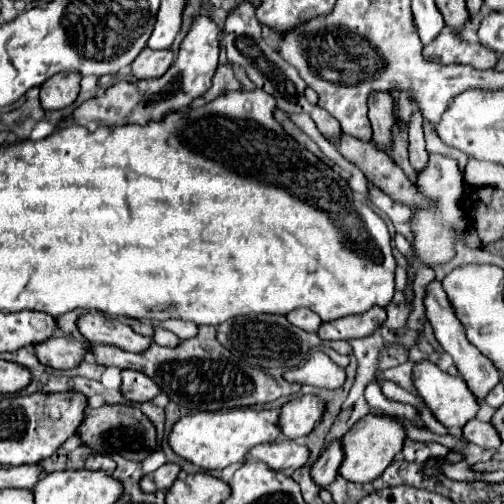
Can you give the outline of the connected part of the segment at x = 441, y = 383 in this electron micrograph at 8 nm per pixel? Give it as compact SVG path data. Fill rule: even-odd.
M418 362L414 366L412 372L412 380L414 386L420 394L420 398L426 402L426 406L430 408L430 412L436 416L438 422L442 422L446 428L452 426L464 426L466 422L470 422L476 412L480 410L480 402L478 398L472 394L472 390L468 388L468 384L460 378L460 376L448 376L446 372L442 372L436 364L432 362Z

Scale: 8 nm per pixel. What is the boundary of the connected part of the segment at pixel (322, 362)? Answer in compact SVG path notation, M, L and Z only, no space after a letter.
M314 352L302 368L288 370L284 378L288 378L290 382L300 382L300 384L338 388L344 380L344 372L324 352Z

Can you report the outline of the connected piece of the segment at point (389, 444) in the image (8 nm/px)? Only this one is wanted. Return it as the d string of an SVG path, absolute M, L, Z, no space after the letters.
M370 412L368 416L364 416L364 420L358 420L344 436L344 464L340 466L340 474L346 476L346 480L362 484L372 482L388 468L388 464L394 462L396 454L402 452L404 438L408 438L404 424L400 424L392 416Z

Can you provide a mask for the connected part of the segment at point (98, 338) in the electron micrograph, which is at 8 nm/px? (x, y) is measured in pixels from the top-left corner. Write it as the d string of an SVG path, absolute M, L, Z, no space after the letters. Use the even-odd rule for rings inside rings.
M88 312L78 320L80 334L92 344L112 344L128 352L144 352L152 344L152 336L136 334L128 324L116 318L102 318L98 312Z

